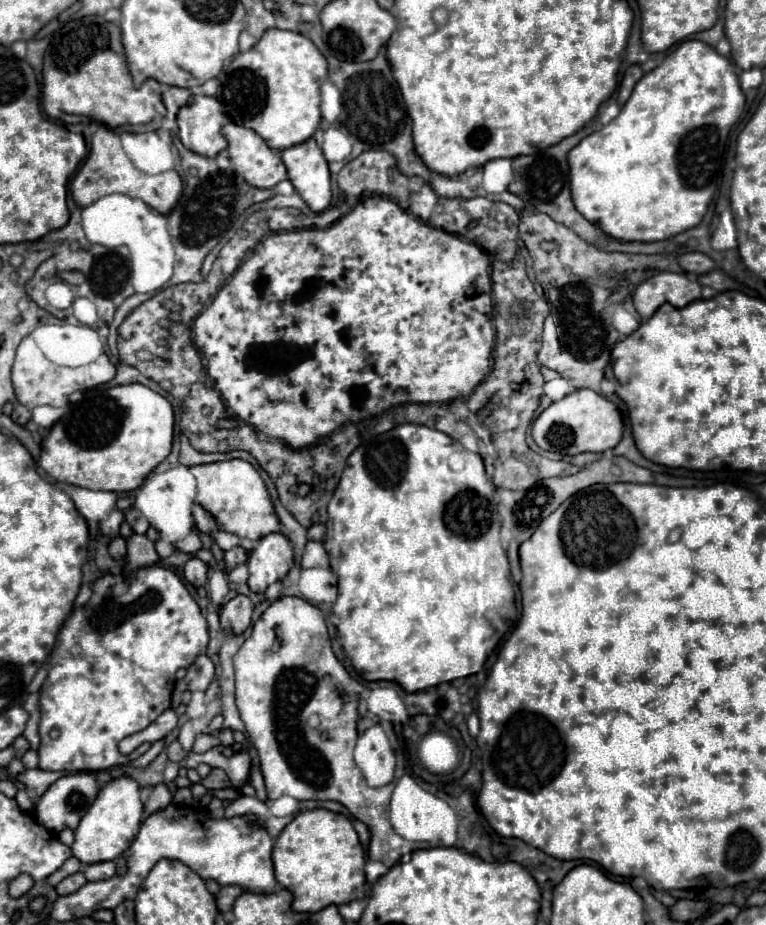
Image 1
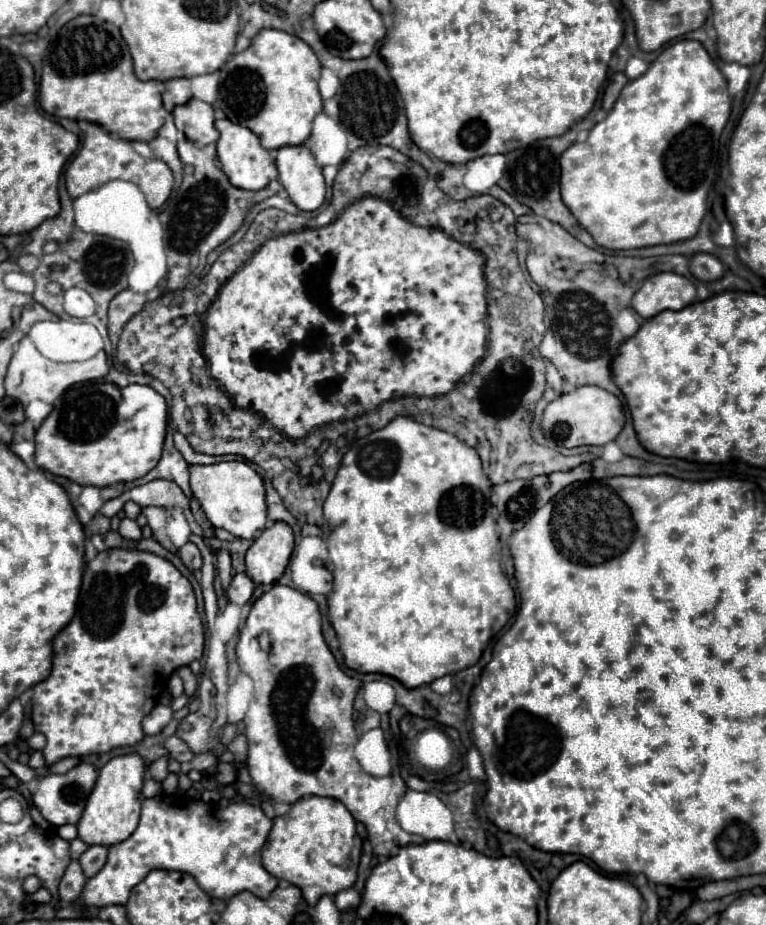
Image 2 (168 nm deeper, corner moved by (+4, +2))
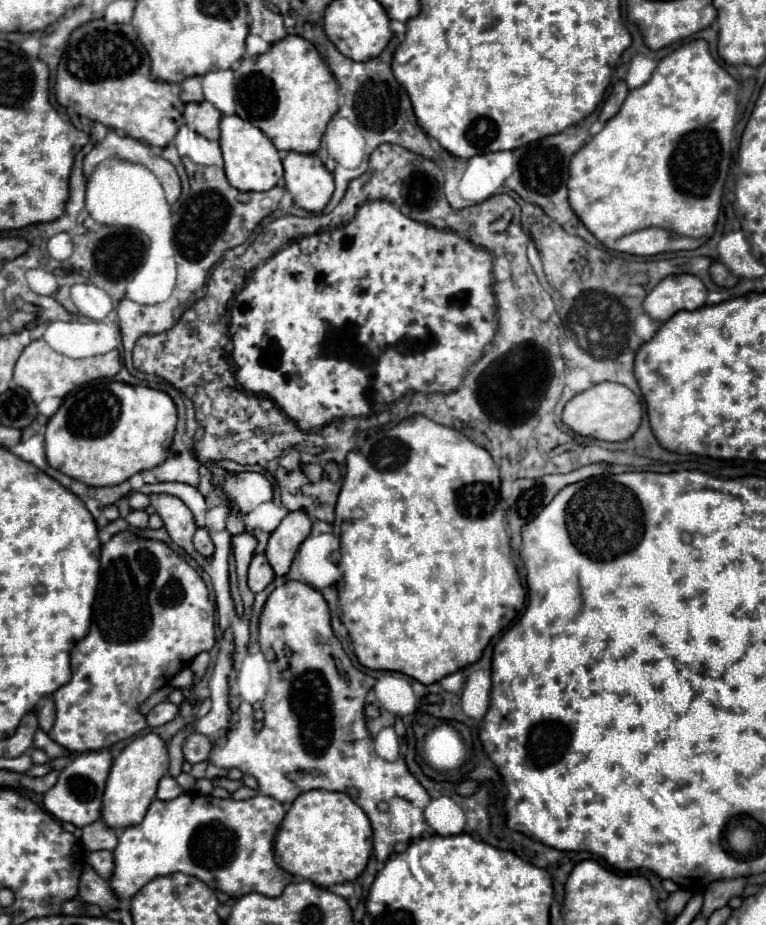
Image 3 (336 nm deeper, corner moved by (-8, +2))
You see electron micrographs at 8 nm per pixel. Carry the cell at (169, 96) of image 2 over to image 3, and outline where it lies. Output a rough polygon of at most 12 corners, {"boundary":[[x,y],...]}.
{"boundary":[[201,76],[185,78],[181,100],[203,102]]}

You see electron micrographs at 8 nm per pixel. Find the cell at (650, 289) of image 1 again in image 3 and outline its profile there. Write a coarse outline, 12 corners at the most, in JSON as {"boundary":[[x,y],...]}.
{"boundary":[[693,274],[661,280],[643,310],[665,322],[705,306],[707,288]]}

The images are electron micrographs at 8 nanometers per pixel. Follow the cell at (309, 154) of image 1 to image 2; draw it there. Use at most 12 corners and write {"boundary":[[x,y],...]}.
{"boundary":[[305,144],[277,150],[279,182],[317,210],[325,180]]}

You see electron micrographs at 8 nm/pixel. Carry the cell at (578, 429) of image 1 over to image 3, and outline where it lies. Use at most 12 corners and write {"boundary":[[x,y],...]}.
{"boundary":[[601,382],[573,396],[561,420],[579,436],[623,442],[641,402]]}

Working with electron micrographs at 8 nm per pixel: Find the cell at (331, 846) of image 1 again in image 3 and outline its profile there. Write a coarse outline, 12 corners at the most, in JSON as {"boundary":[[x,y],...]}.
{"boundary":[[303,792],[275,862],[321,888],[355,882],[373,852],[367,814]]}

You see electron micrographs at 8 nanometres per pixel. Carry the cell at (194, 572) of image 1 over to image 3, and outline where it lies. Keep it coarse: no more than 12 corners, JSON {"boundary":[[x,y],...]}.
{"boundary":[[199,528],[193,546],[205,558],[213,556],[207,530]]}

